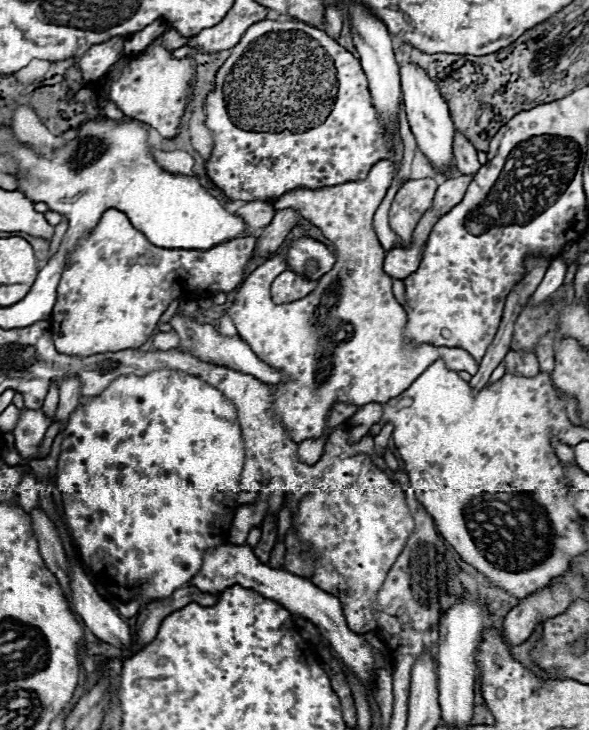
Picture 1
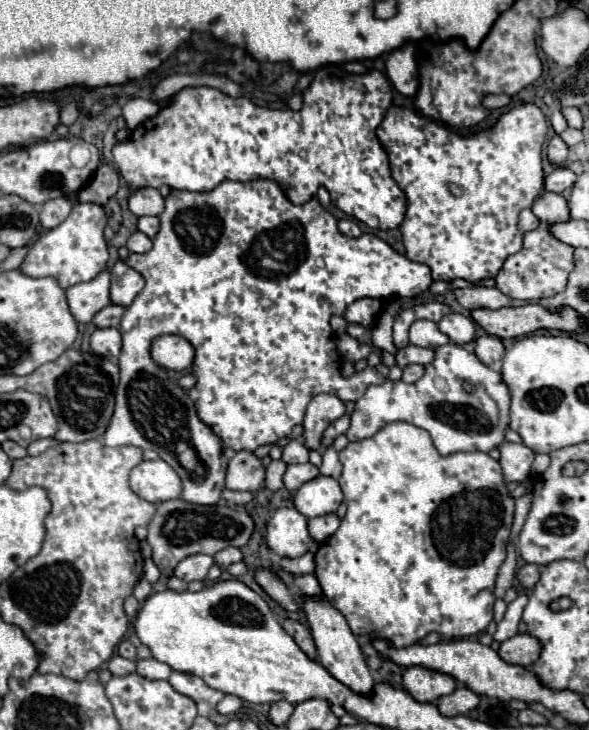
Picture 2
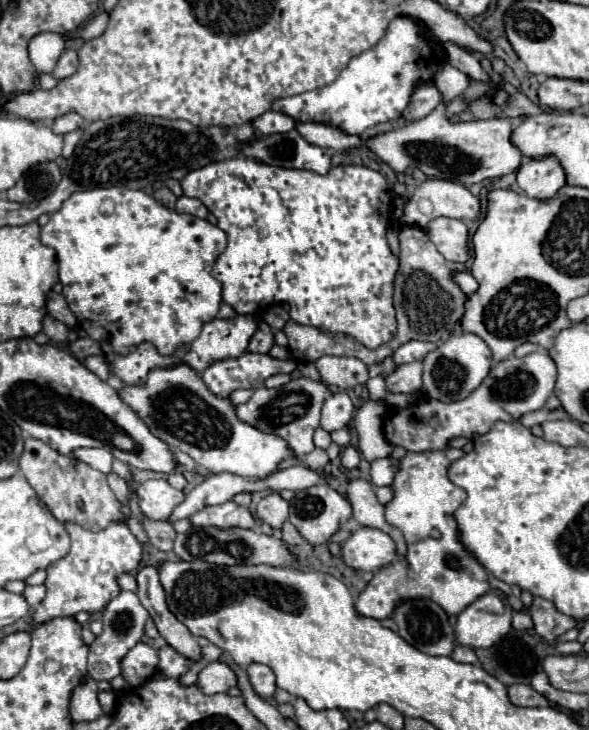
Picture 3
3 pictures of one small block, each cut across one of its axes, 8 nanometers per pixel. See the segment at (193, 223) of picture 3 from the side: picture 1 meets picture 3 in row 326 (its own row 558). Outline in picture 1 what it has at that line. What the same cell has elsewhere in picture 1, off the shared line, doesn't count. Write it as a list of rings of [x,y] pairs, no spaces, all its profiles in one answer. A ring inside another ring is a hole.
[[[158,370],[146,374],[144,378],[122,376],[116,378],[104,392],[94,396],[90,402],[78,406],[72,412],[68,428],[62,432],[62,436],[64,440],[56,466],[56,484],[62,492],[66,524],[90,574],[96,578],[106,578],[108,590],[120,600],[130,602],[140,598],[168,598],[174,590],[186,586],[200,572],[206,548],[216,548],[218,544],[226,542],[234,512],[238,508],[236,494],[240,488],[240,474],[244,468],[244,442],[240,436],[240,424],[236,420],[236,408],[224,398],[220,390],[204,384],[200,378],[190,376],[186,372]]]

